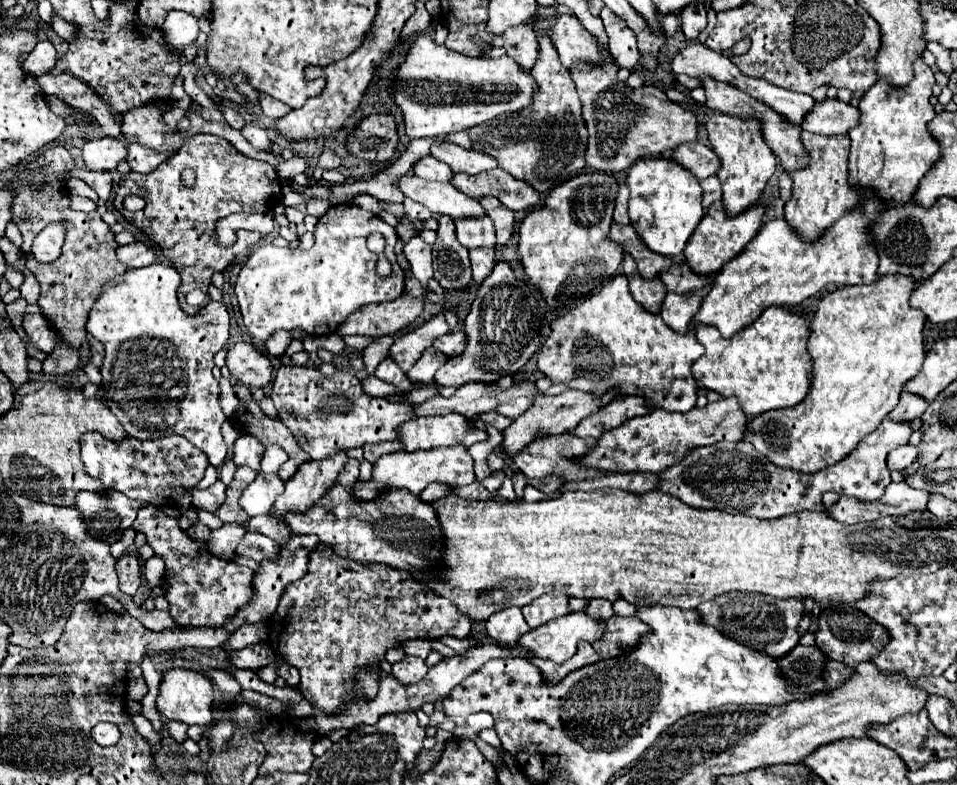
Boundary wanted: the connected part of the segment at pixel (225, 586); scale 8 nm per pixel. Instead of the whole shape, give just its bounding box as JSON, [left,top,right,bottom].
[137,506,255,628]

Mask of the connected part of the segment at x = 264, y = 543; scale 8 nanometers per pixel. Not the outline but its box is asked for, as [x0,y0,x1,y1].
[235,532,281,562]

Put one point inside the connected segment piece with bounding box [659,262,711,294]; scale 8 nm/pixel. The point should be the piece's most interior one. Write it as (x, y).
(679, 278)

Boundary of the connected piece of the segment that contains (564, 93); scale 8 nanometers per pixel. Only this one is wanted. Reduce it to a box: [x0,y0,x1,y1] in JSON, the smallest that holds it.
[469,28,587,192]

